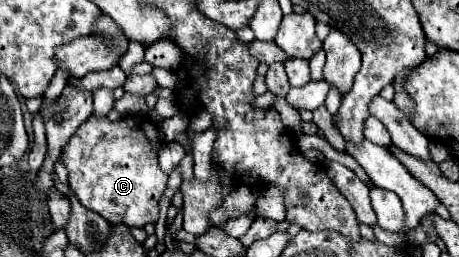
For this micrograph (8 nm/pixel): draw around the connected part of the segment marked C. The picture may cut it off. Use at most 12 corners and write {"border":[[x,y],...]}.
{"border":[[90,115],[70,189],[112,225],[158,221],[168,175],[148,119]]}

